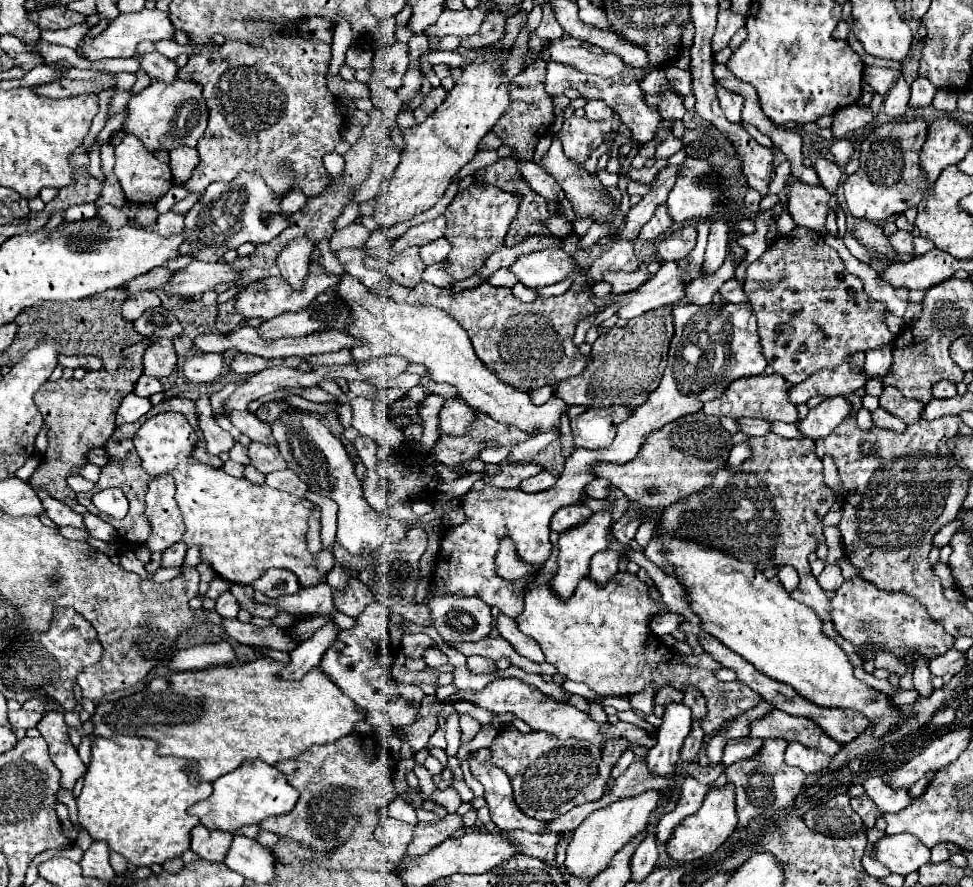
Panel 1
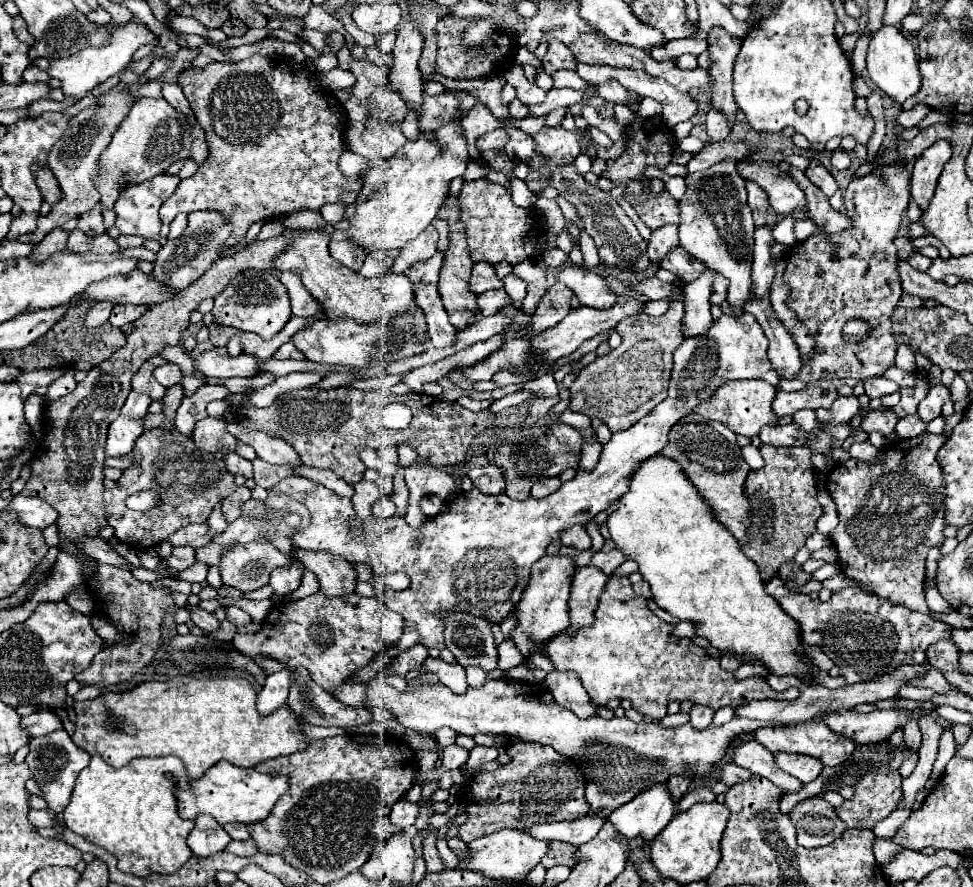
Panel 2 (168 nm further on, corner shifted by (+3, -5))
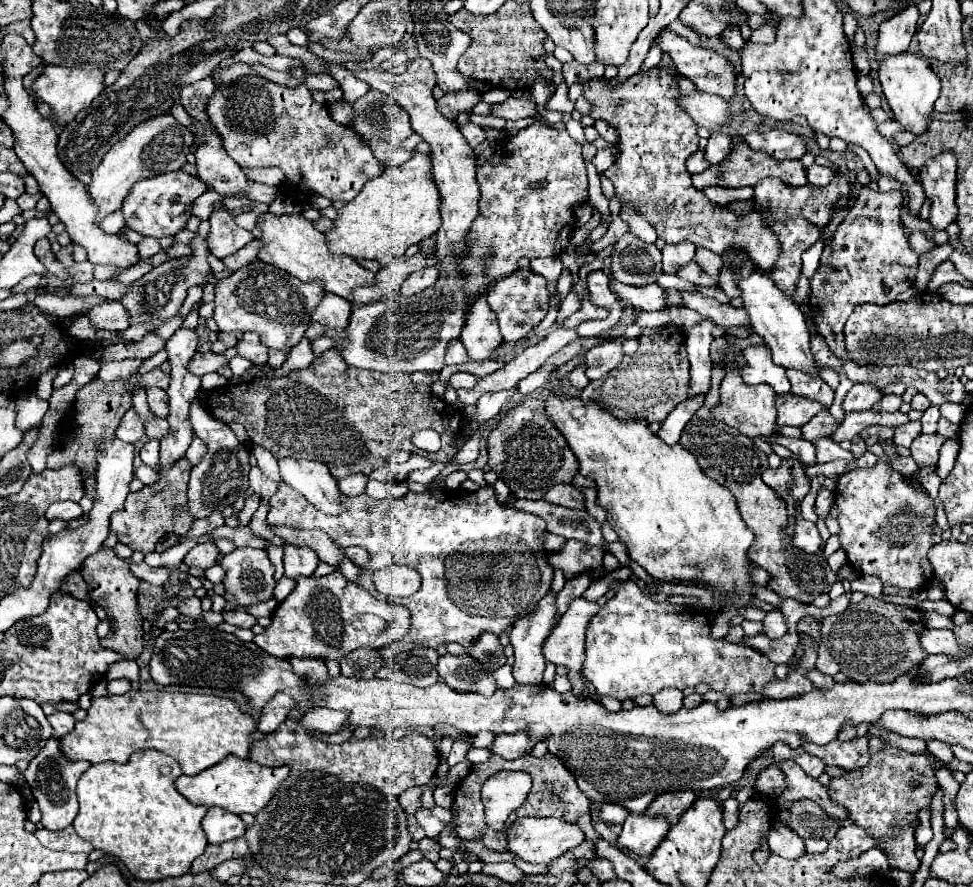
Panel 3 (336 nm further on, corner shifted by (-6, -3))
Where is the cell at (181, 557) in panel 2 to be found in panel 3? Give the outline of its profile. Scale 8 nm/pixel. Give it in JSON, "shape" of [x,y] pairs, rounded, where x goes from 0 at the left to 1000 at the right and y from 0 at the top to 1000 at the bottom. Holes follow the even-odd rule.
{"shape":[[[210,611],[210,613],[201,613],[191,627],[189,627],[189,636],[191,638],[201,638],[201,640],[216,640],[222,636],[222,631],[226,629],[224,618],[218,611]]]}

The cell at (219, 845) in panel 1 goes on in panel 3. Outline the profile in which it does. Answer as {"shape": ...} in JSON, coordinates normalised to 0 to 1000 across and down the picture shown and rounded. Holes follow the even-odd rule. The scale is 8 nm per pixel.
{"shape":[[[218,911],[214,913],[214,918],[208,924],[208,936],[216,952],[228,952],[228,949],[251,943],[253,931],[247,924],[247,920],[234,918],[226,911]]]}

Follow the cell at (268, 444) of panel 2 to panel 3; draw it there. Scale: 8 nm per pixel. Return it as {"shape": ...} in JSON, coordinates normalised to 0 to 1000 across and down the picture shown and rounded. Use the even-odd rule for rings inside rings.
{"shape":[[[286,516],[288,537],[294,546],[306,552],[317,566],[335,579],[349,579],[354,570],[347,568],[349,552],[337,528],[321,519]]]}

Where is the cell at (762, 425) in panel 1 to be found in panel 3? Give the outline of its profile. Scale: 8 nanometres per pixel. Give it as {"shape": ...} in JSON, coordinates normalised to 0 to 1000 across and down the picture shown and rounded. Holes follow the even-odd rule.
{"shape":[[[847,462],[847,464],[839,467],[832,476],[828,476],[828,478],[824,480],[824,489],[822,489],[822,494],[824,494],[824,496],[832,496],[832,498],[837,498],[837,496],[841,496],[841,494],[853,492],[859,483],[861,483],[861,478],[859,478],[857,471],[853,469],[853,464]]]}

